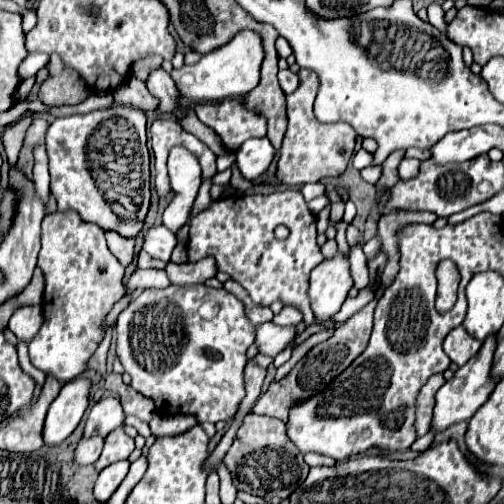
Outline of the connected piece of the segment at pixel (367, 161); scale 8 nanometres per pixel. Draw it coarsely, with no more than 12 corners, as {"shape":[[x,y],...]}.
{"shape":[[363,148],[355,153],[352,162],[360,171],[371,166],[374,154]]}

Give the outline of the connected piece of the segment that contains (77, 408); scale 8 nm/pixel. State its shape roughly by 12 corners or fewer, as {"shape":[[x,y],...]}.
{"shape":[[71,380],[51,402],[45,446],[61,444],[89,404],[91,384]]}

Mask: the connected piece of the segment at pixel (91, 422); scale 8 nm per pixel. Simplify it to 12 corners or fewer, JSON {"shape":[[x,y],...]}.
{"shape":[[101,398],[89,412],[83,438],[121,428],[117,398]]}

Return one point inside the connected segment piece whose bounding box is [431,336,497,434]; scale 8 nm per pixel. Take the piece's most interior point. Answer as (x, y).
(458, 399)

